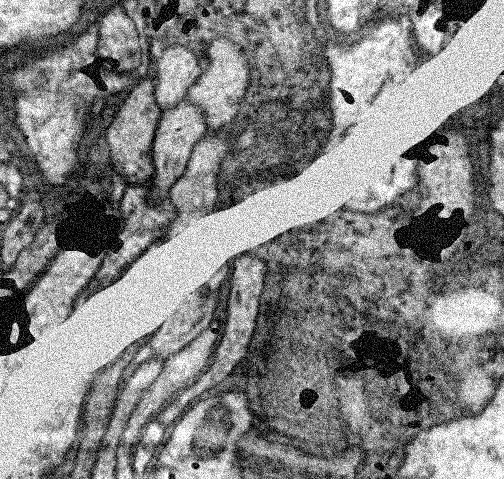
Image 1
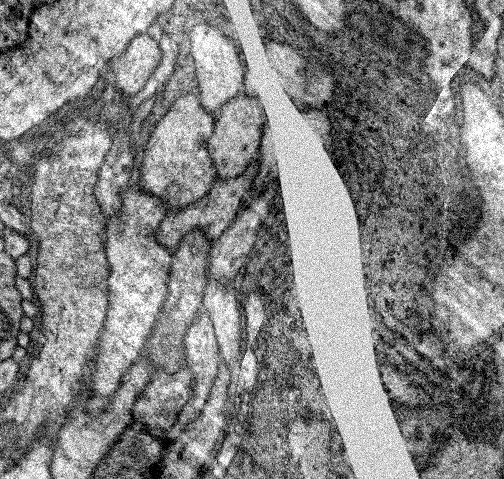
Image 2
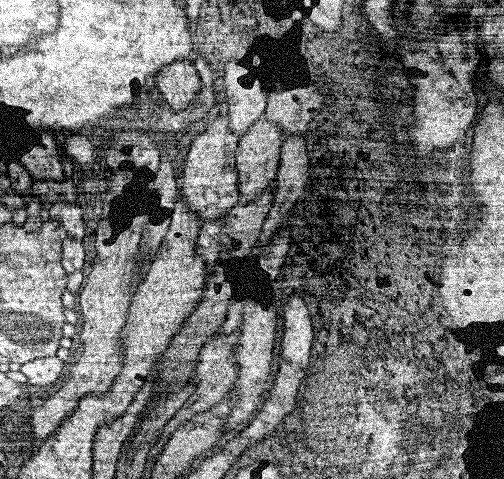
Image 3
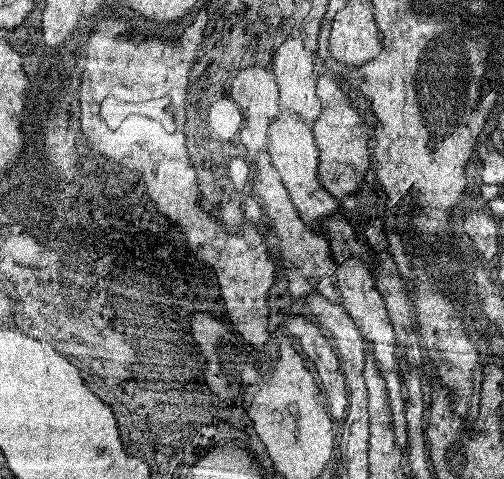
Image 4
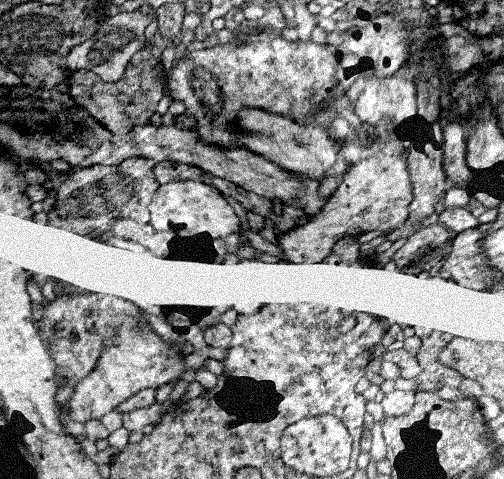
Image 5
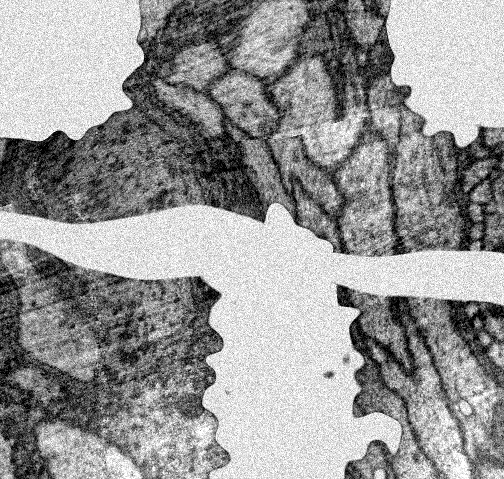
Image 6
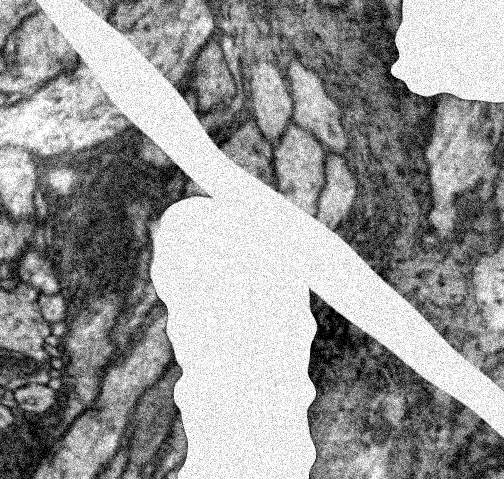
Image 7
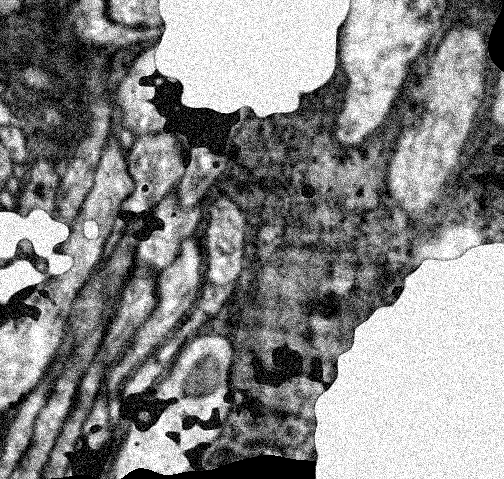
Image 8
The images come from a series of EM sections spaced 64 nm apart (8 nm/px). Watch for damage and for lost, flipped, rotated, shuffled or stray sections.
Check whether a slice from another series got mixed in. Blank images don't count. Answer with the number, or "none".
5

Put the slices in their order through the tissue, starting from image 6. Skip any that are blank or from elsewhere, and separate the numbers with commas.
6, 2, 3, 7, 8, 1, 4

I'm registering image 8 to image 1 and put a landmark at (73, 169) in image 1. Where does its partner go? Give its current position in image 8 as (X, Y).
(74, 128)

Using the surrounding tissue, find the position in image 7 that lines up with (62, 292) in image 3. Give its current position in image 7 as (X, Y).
(48, 336)

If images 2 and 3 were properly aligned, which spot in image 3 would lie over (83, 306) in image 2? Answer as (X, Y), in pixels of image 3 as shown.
(127, 316)

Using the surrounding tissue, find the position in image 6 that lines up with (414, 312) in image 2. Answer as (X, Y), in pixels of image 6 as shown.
(133, 341)

